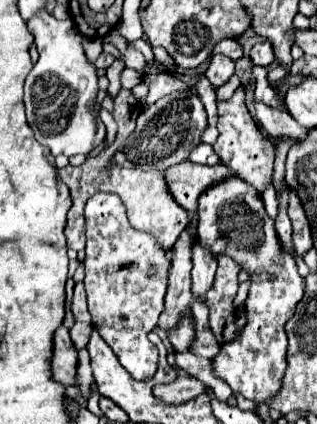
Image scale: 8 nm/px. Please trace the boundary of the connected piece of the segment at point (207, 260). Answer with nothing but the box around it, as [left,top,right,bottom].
[191,245,217,299]

